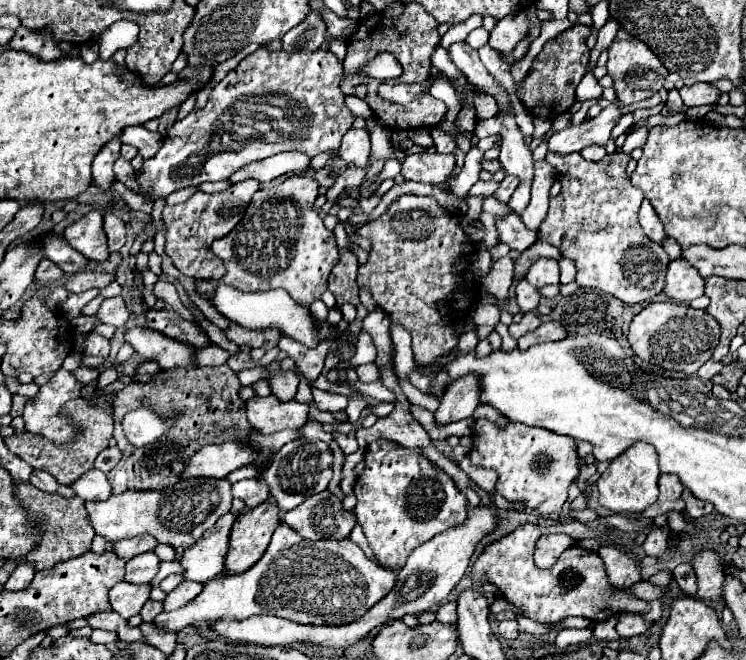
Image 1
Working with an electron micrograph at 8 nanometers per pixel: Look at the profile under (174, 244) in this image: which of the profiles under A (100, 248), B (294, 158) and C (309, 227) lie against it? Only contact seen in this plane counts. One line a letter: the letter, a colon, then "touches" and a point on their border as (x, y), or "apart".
A: apart
B: touches (248, 179)
C: touches (222, 237)

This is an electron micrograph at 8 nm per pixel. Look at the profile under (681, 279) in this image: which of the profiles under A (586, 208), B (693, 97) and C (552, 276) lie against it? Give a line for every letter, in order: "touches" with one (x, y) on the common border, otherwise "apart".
A: touches (665, 275)
B: apart
C: apart

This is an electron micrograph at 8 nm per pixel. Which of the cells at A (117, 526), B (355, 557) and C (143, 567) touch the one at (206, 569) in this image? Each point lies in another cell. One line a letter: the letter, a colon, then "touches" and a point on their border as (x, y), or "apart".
A: touches (202, 535)
B: touches (213, 578)
C: apart

